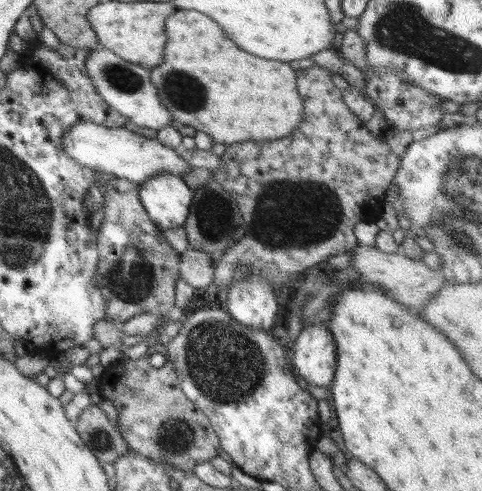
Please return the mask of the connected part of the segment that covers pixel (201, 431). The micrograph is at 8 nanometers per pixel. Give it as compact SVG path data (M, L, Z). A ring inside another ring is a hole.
M156 342L155 344L150 345L149 350L144 356L141 356L136 360L126 360L124 358L121 358L120 360L114 361L112 364L108 365L104 369L101 376L98 378L98 390L100 392L100 397L103 400L110 401L112 405L116 407L118 411L118 417L116 421L118 433L120 433L120 436L122 436L126 443L128 443L128 448L130 451L136 451L142 455L146 455L146 457L152 459L152 461L156 463L160 463L160 465L164 465L164 467L176 467L182 471L192 473L194 467L196 467L198 463L201 463L202 461L209 461L210 458L214 458L214 456L216 456L218 452L220 452L220 439L218 438L218 435L216 435L216 431L214 431L214 429L212 428L209 418L202 411L200 411L196 405L194 405L193 401L190 401L182 393L180 381L178 380L178 375L175 371L172 361L170 359L166 359L166 362L160 368L156 368L150 364L150 355L156 352L166 354L167 348L162 345L161 342Z

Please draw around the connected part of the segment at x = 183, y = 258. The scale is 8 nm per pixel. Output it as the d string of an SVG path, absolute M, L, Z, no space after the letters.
M188 249L180 255L179 272L179 278L190 286L206 289L214 277L213 260L204 252Z

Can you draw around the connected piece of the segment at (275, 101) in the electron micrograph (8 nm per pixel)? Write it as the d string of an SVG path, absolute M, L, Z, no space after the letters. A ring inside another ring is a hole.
M177 10L166 18L164 33L168 37L164 62L150 69L150 79L158 89L158 99L173 118L210 135L225 146L248 141L268 141L291 134L304 120L304 105L296 84L296 71L287 62L262 60L238 48L216 21L196 10Z

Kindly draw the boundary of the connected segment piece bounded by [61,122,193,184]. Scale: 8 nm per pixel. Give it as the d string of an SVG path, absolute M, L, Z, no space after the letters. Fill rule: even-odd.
M78 122L67 130L61 144L63 150L77 164L113 174L114 177L130 183L140 184L162 172L170 172L173 176L182 178L193 169L186 160L180 158L179 150L163 146L155 139L148 140L125 127L109 128L90 122Z

